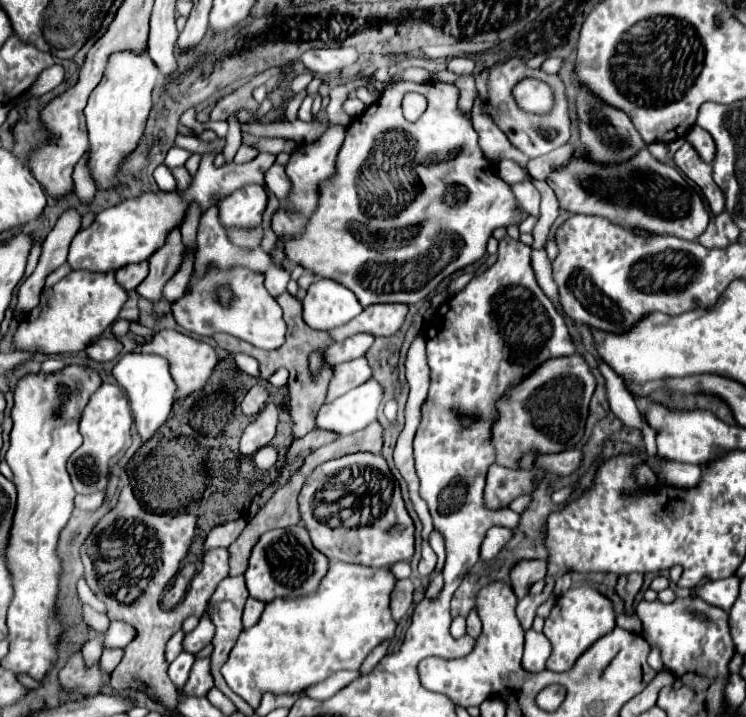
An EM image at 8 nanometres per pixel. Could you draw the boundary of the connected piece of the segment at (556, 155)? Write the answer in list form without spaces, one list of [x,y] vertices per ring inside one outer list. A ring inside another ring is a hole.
[[[564,144],[562,148],[554,150],[554,152],[546,154],[546,156],[542,156],[542,158],[530,160],[528,170],[530,170],[530,174],[532,174],[534,180],[546,180],[546,176],[548,176],[556,166],[564,164],[566,160],[570,160],[572,154],[574,154],[574,146],[572,146],[572,144]]]

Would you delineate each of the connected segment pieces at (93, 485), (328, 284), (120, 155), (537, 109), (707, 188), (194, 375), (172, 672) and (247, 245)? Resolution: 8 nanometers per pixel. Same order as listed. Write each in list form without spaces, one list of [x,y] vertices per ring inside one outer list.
[[[102,384],[90,396],[78,422],[84,442],[68,460],[68,474],[78,494],[92,494],[106,488],[110,476],[110,460],[116,456],[124,456],[124,452],[132,444],[130,426],[132,426],[132,414],[122,388],[114,384]]]
[[[328,278],[310,284],[302,306],[304,322],[314,330],[324,332],[344,326],[364,310],[354,292]]]
[[[130,50],[110,54],[106,62],[106,70],[102,74],[100,84],[92,90],[86,114],[86,128],[90,138],[90,172],[98,188],[110,188],[114,184],[114,174],[118,170],[120,160],[124,160],[142,138],[144,122],[152,108],[152,88],[156,86],[160,74],[156,64],[150,60],[148,52],[134,54]]]
[[[520,80],[514,86],[514,100],[516,100],[518,108],[522,108],[524,112],[540,114],[540,116],[548,114],[556,102],[552,88],[548,84],[544,84],[542,80],[534,80],[534,84]]]
[[[688,142],[674,154],[674,162],[690,180],[694,180],[702,188],[712,214],[716,214],[716,182],[712,180],[712,166],[700,160],[696,150]]]
[[[160,330],[150,342],[146,342],[144,346],[138,346],[136,352],[154,352],[154,354],[166,356],[170,360],[170,372],[178,384],[176,400],[188,396],[194,390],[202,390],[206,380],[210,378],[214,366],[218,364],[218,354],[210,344],[198,342],[186,334],[180,334],[178,330]]]
[[[180,654],[170,666],[168,666],[168,678],[174,682],[176,688],[182,688],[188,680],[188,672],[194,664],[194,656],[192,654]]]
[[[226,228],[226,234],[234,246],[244,248],[244,250],[258,248],[264,236],[262,228]]]

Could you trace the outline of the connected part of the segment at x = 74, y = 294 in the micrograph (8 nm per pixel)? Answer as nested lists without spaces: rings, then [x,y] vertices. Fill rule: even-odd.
[[[70,272],[52,288],[44,288],[40,304],[30,310],[18,330],[12,334],[16,352],[66,354],[84,350],[114,324],[118,312],[128,300],[128,292],[116,282],[114,272]]]

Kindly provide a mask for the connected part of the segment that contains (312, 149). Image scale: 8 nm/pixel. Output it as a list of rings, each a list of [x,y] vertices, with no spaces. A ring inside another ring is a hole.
[[[334,124],[328,128],[328,132],[322,134],[322,138],[314,144],[308,144],[304,148],[300,148],[298,152],[292,154],[290,162],[286,164],[286,172],[292,180],[292,190],[290,190],[290,196],[288,196],[288,202],[286,206],[288,208],[294,208],[294,210],[300,210],[304,216],[310,216],[310,212],[314,212],[316,208],[316,202],[318,202],[318,182],[324,180],[324,176],[332,176],[334,174],[334,162],[336,162],[336,152],[338,152],[338,146],[342,146],[344,142],[344,126],[340,124]]]

